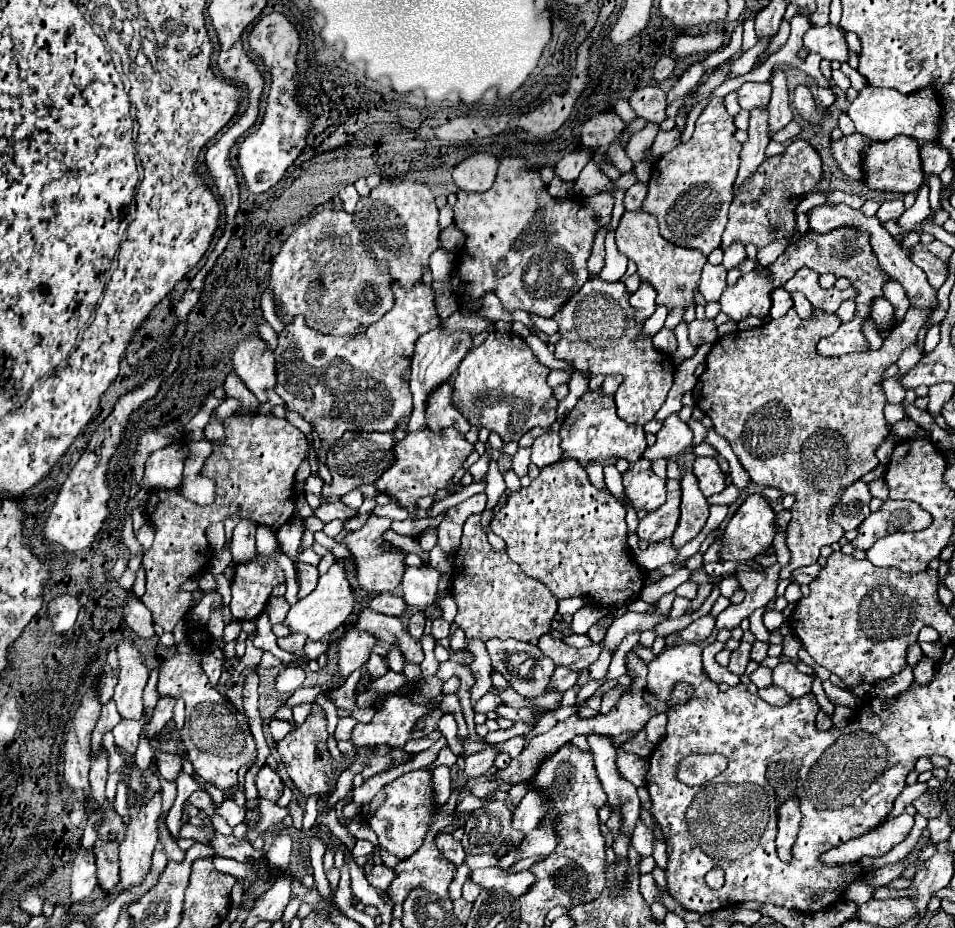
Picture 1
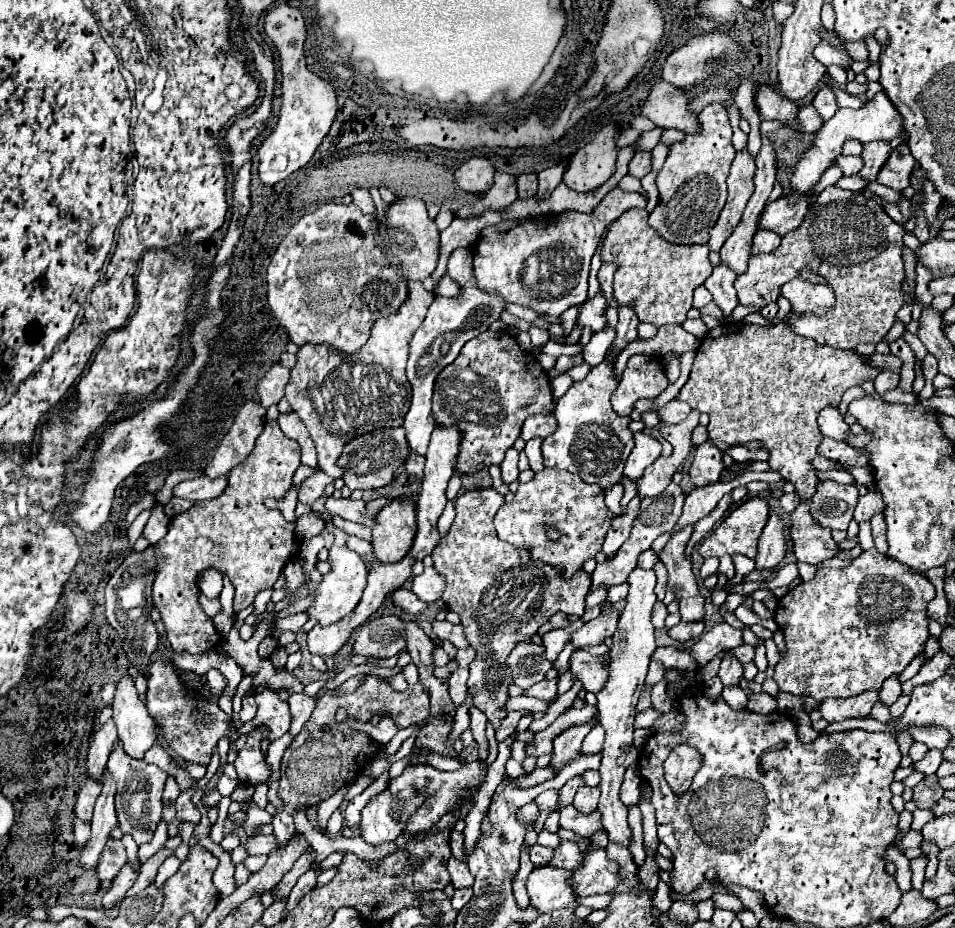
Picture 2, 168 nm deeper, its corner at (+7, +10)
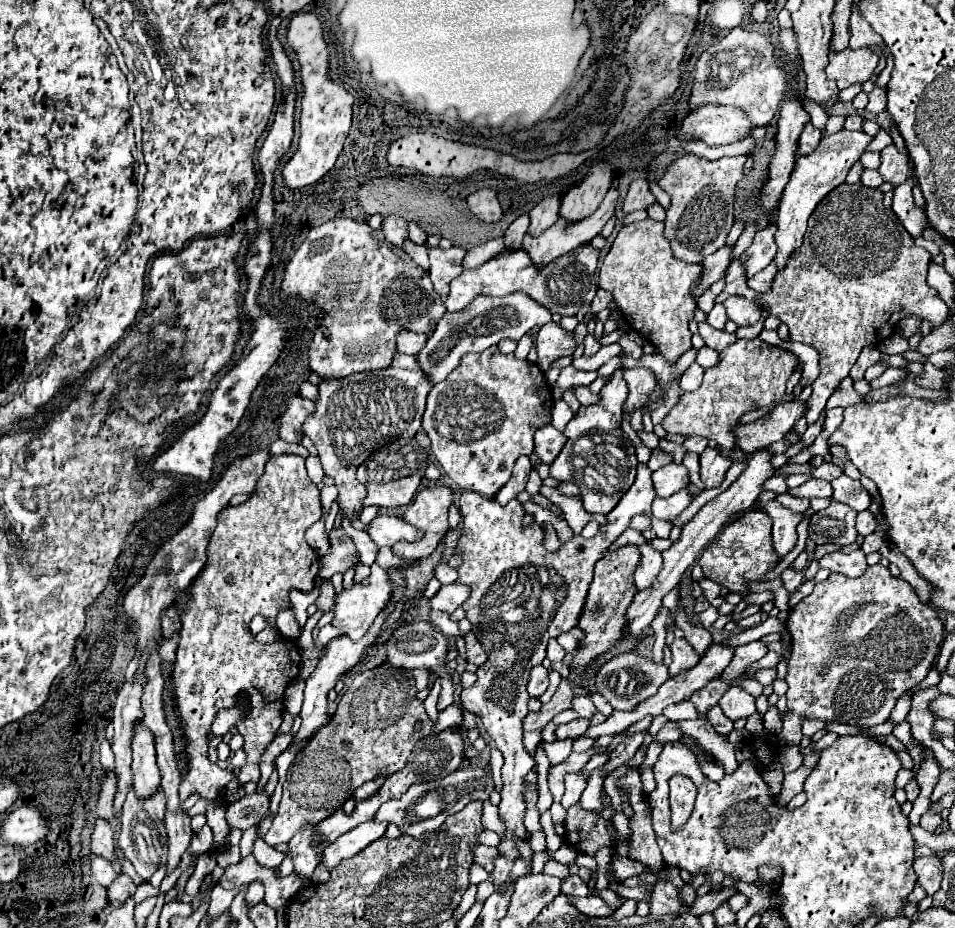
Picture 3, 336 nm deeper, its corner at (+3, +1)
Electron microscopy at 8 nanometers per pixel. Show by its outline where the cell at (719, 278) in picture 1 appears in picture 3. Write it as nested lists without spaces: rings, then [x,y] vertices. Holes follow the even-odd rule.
[[[732,295],[732,299],[724,301],[724,307],[726,307],[726,313],[728,313],[728,319],[738,323],[738,325],[754,325],[758,319],[760,319],[760,307],[756,307],[754,301],[748,301],[748,299],[740,299],[738,295]]]

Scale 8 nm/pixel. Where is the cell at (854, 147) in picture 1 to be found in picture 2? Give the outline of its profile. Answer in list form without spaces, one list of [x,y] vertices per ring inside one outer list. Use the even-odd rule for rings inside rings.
[[[866,142],[862,146],[864,150],[860,158],[864,160],[864,168],[858,172],[858,176],[866,182],[874,182],[880,166],[884,164],[884,158],[888,158],[890,144],[888,142]]]

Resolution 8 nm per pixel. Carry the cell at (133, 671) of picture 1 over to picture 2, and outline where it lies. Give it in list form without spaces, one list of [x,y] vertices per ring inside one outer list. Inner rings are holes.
[[[124,676],[116,684],[112,708],[112,718],[118,726],[118,738],[122,740],[126,754],[132,758],[142,758],[144,752],[158,740],[158,736],[156,722],[146,712],[144,702],[138,698],[132,676]]]

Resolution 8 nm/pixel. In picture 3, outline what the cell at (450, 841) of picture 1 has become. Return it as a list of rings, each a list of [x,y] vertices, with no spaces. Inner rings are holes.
[[[476,845],[474,847],[474,863],[480,863],[488,873],[494,871],[494,859],[496,859],[496,847],[486,847],[486,845]]]

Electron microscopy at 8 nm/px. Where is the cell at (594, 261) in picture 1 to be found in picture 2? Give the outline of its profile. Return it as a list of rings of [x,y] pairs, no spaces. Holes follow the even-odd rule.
[[[602,262],[600,270],[598,270],[598,282],[600,282],[600,288],[602,288],[602,292],[604,292],[608,302],[612,300],[612,278],[614,278],[614,272],[616,272],[616,264],[608,264],[608,262]]]

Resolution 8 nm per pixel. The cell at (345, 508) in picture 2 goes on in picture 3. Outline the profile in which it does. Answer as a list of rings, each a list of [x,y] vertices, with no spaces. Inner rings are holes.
[[[376,515],[370,523],[370,537],[378,547],[392,547],[396,541],[420,541],[424,537],[424,531],[408,525],[402,517],[396,515]]]

